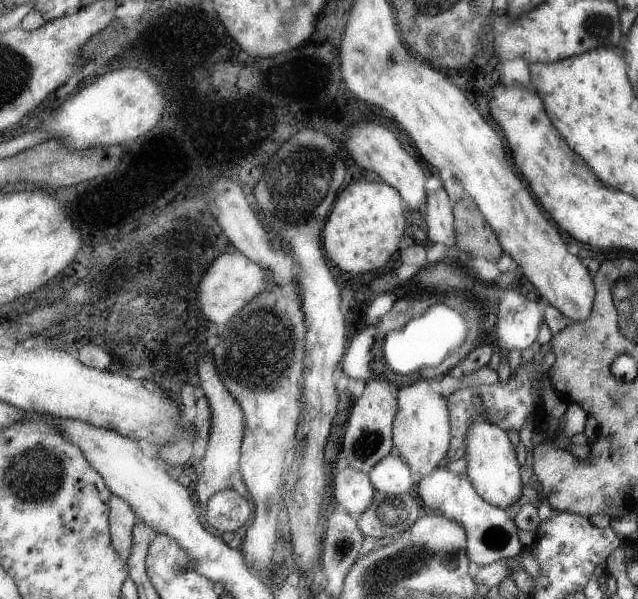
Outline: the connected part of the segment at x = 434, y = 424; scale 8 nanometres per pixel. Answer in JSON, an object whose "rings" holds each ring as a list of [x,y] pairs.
{"rings":[[[426,380],[404,386],[400,390],[400,410],[394,422],[394,447],[408,463],[415,478],[428,476],[448,452],[450,436],[450,408],[446,408],[446,400],[438,396]]]}

